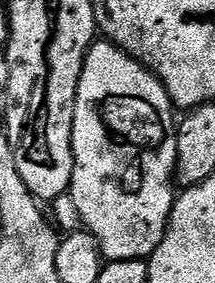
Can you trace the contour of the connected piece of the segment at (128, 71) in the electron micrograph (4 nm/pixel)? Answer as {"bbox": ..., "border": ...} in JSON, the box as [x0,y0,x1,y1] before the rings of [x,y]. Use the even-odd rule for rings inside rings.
{"bbox":[70,40,178,262],"border":[[[107,40],[93,42],[84,61],[84,71],[80,77],[78,96],[74,104],[74,124],[72,125],[74,172],[72,173],[70,199],[72,198],[72,206],[76,209],[77,216],[84,221],[83,229],[96,237],[101,255],[108,262],[134,260],[135,258],[147,260],[152,257],[153,252],[158,248],[158,244],[162,244],[164,234],[168,230],[168,217],[172,215],[174,201],[172,186],[174,187],[174,175],[176,172],[176,132],[178,126],[174,118],[172,122],[172,113],[174,113],[172,98],[166,92],[163,84],[158,81],[156,75],[150,73],[142,63],[135,62],[125,50],[118,48],[112,42]]]}

